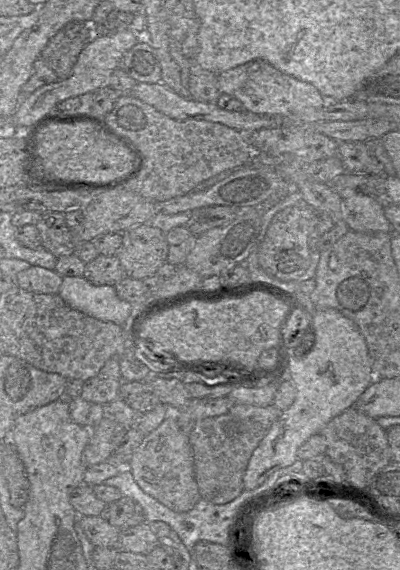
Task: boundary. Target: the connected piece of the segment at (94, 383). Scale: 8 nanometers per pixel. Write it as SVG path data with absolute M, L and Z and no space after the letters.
M113 356L96 376L84 381L80 397L91 404L105 406L119 397L122 382L119 356Z

